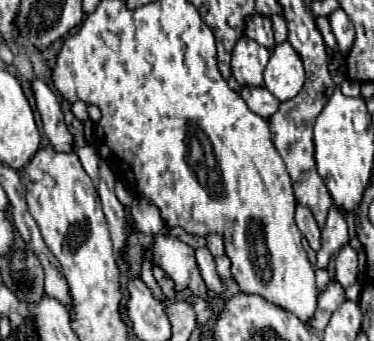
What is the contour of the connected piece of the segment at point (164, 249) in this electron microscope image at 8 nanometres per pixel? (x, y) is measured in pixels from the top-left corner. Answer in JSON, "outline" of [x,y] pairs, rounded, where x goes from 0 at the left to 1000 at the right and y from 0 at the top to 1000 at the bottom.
{"outline":[[[422,689],[406,730],[406,765],[422,771],[449,812],[471,824],[471,848],[503,842],[535,877],[551,871],[551,836],[519,765],[519,730],[460,689]]]}

